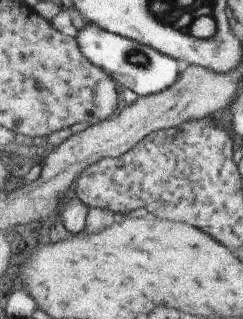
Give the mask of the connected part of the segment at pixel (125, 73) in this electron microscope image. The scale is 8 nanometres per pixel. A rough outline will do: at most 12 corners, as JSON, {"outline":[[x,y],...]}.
{"outline":[[97,24],[83,54],[139,97],[173,86],[179,62]]}

